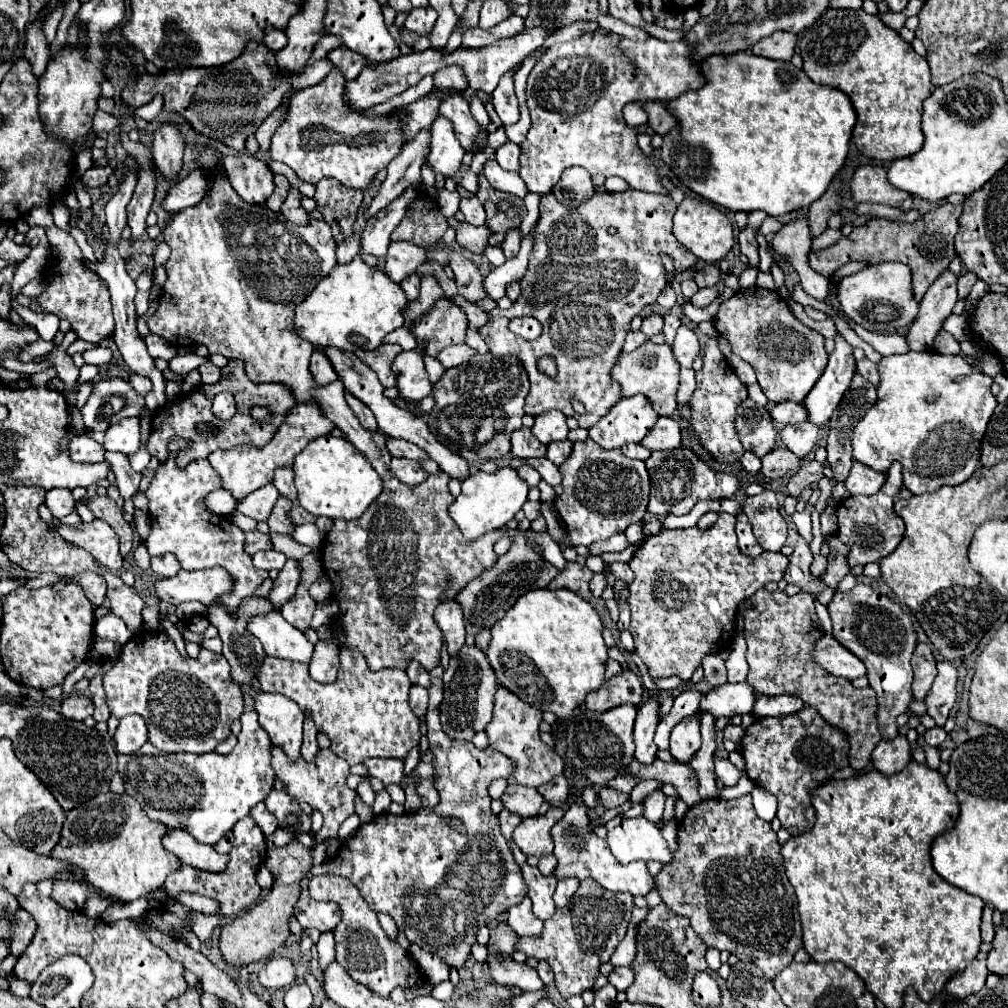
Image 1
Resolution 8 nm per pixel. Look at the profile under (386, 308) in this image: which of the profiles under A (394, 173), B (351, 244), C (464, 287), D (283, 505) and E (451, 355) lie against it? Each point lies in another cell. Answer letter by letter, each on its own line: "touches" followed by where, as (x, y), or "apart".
A: apart
B: touches (350, 260)
C: apart
D: apart
E: apart

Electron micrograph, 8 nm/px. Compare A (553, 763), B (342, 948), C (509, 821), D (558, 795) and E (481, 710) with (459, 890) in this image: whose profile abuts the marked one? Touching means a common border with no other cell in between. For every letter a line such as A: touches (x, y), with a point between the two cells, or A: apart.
A: touches (505, 756)
B: touches (335, 901)
C: touches (500, 830)
D: apart
E: touches (440, 715)

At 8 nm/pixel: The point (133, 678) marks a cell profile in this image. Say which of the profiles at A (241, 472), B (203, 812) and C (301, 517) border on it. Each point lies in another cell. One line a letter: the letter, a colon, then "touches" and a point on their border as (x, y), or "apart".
A: apart
B: touches (178, 752)
C: apart

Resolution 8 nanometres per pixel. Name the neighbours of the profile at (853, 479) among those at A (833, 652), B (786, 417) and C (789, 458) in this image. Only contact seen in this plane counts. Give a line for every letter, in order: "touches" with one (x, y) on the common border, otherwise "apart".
A: apart
B: apart
C: apart

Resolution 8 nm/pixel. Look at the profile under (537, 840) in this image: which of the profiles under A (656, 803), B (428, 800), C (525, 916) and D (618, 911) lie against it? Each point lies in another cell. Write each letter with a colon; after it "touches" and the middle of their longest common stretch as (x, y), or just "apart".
A: apart
B: apart
C: apart
D: apart

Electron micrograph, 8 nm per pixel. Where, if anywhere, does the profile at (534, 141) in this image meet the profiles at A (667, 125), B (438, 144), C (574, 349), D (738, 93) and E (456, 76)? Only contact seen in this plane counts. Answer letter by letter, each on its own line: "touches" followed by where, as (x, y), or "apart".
A: touches (655, 100)
B: apart
C: touches (648, 191)
D: touches (693, 89)
E: apart

